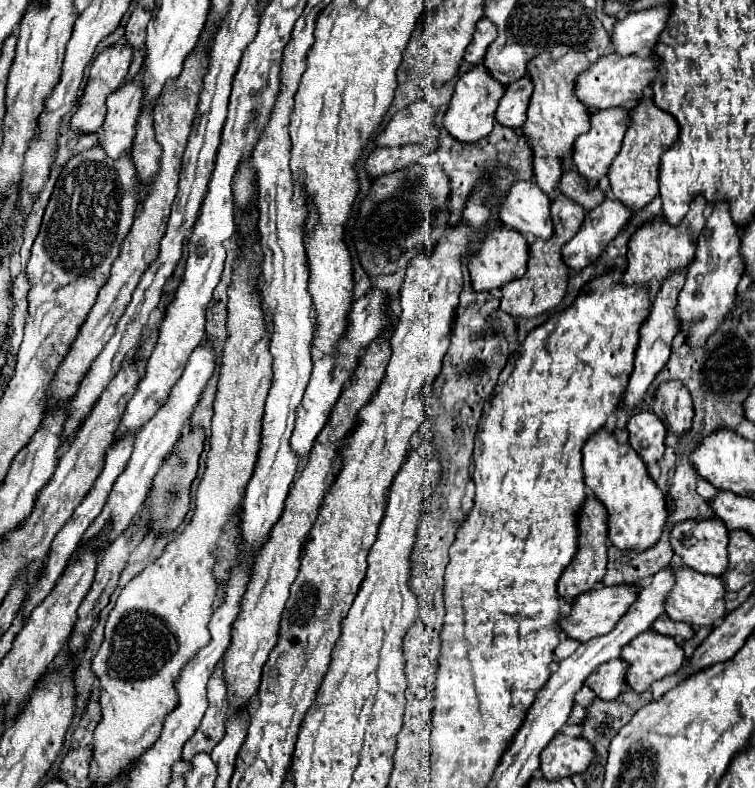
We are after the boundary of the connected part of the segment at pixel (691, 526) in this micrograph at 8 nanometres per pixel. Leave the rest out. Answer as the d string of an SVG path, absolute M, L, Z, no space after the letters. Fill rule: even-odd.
M694 518L694 520L682 520L672 526L670 532L670 544L674 554L678 554L686 566L700 574L720 576L728 564L728 530L724 528L722 520L712 518Z

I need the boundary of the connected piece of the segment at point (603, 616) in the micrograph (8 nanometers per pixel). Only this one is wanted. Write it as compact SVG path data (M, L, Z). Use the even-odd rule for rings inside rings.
M598 586L592 588L580 596L576 596L576 600L572 600L572 610L568 616L560 616L558 618L558 626L560 630L578 642L588 642L590 638L608 634L616 622L624 616L624 612L630 608L630 604L636 600L634 588L632 586Z

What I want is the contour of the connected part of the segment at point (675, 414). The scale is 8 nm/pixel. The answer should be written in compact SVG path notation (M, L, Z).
M670 380L660 384L654 396L654 412L662 418L662 422L672 428L678 436L682 436L692 426L694 408L688 388L678 380Z

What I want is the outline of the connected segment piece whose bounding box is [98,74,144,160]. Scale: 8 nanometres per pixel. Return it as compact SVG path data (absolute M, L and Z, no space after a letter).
M140 74L132 84L122 84L118 92L108 96L106 100L106 120L100 128L98 144L104 148L106 156L116 160L128 152L132 146L134 126L140 116L142 104L142 84Z

